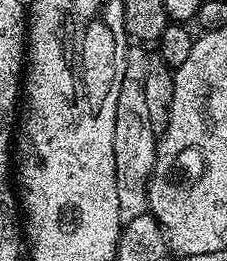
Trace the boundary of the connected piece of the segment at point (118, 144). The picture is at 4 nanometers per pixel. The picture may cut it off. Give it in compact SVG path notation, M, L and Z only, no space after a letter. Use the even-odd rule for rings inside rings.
M139 44L132 45L127 51L125 78L121 93L117 95L117 112L113 120L113 160L115 161L115 187L120 215L131 219L147 210L147 181L155 167L155 144L157 131L149 124L149 112L145 101L145 72L149 54Z

